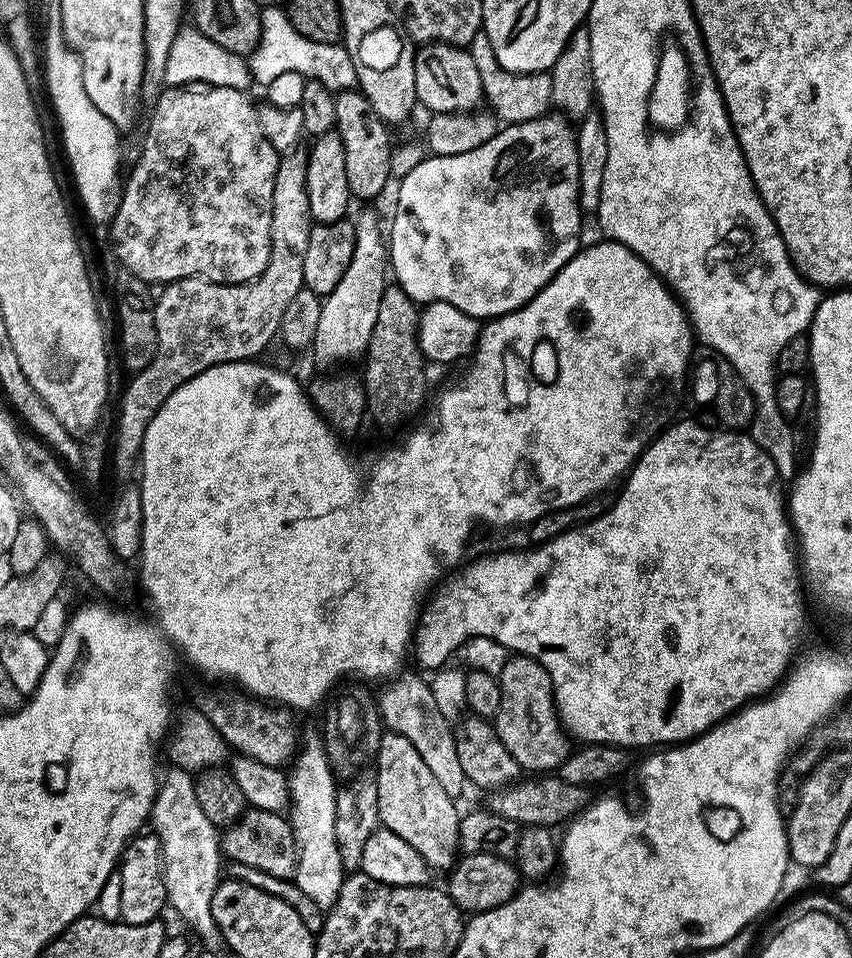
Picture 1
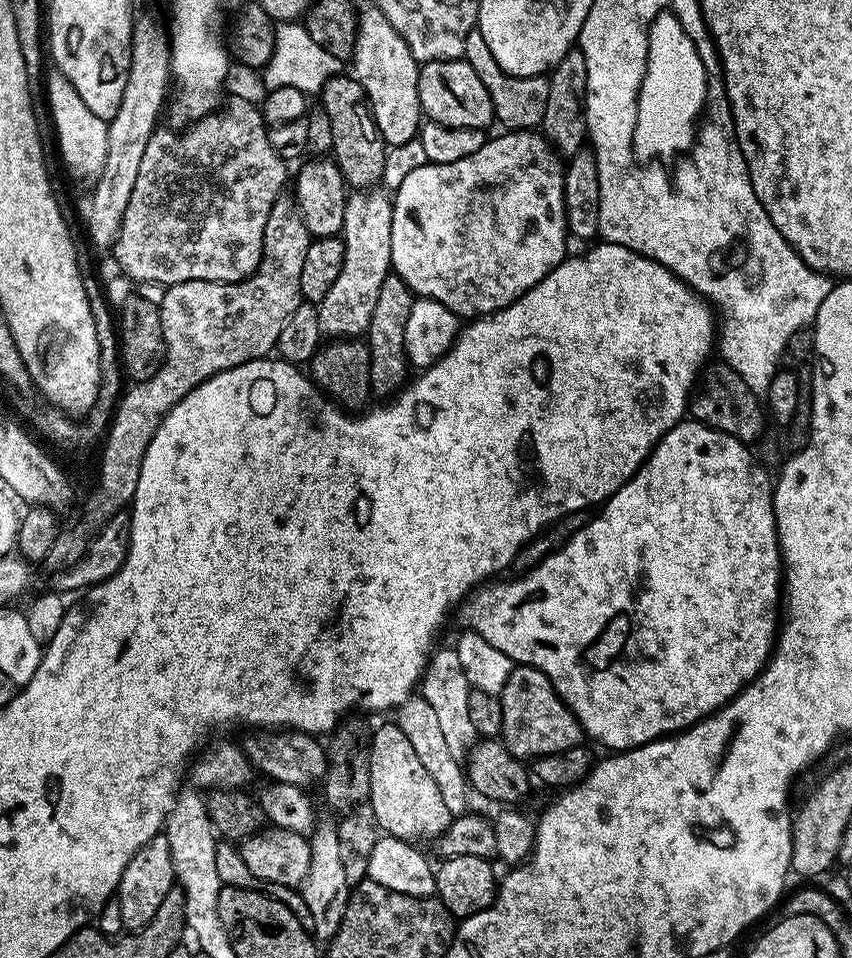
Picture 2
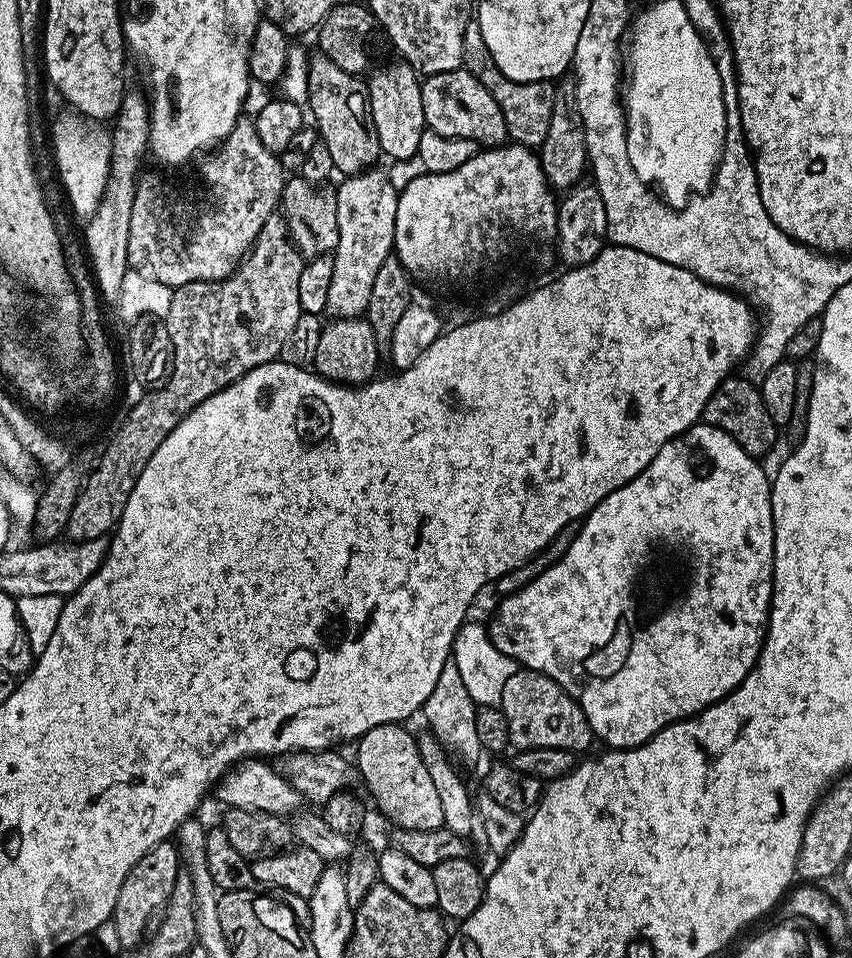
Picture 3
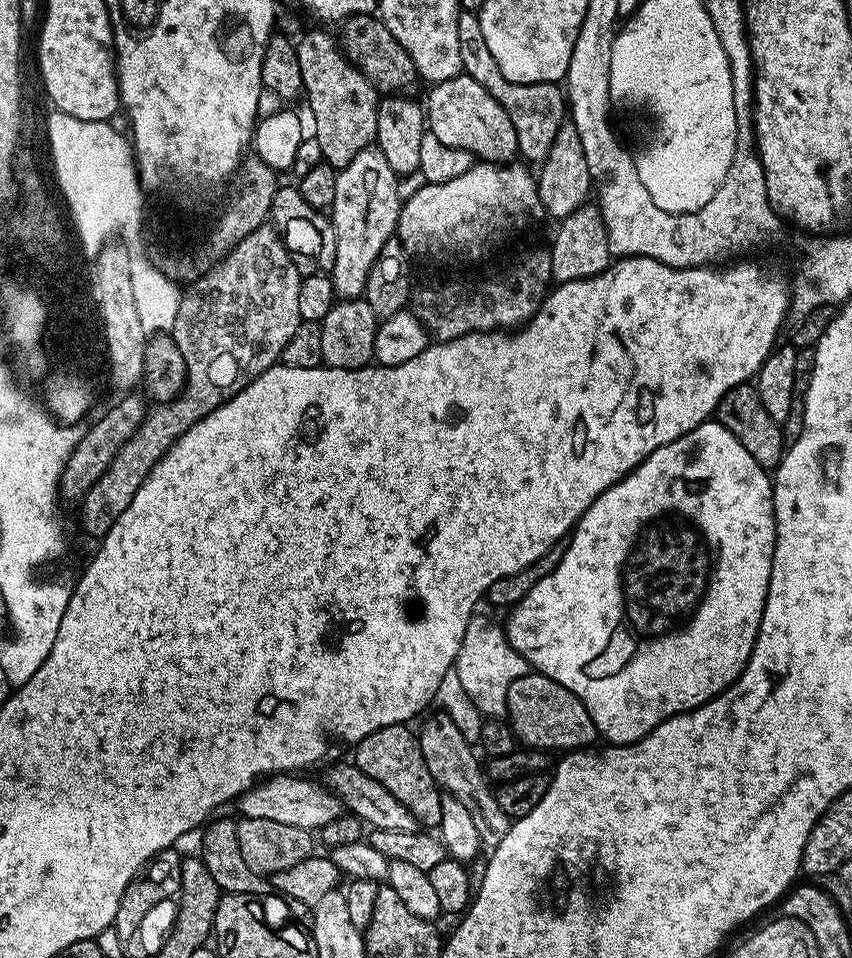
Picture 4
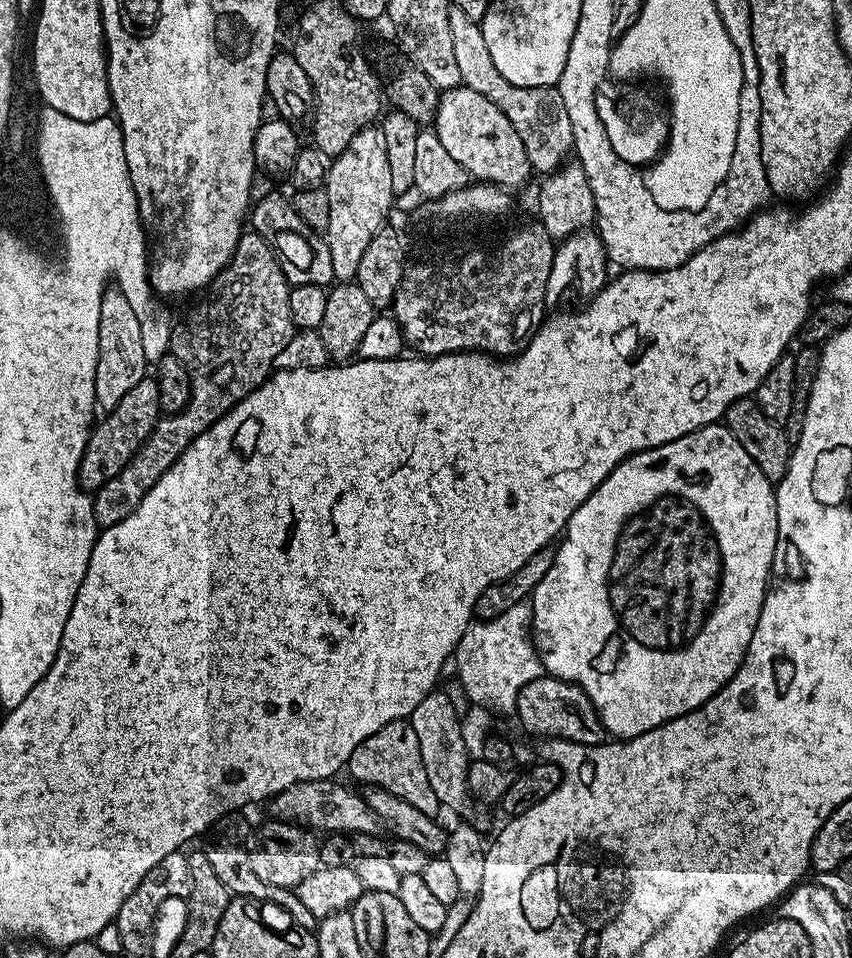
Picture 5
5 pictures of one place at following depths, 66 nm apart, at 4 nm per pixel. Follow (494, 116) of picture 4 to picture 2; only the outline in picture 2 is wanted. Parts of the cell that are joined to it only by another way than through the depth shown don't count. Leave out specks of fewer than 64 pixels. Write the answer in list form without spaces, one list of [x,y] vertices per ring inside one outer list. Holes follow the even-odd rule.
[[[463,58],[421,63],[418,98],[421,113],[433,124],[441,124],[447,128],[487,129],[488,123],[493,123],[494,120],[490,94],[486,86],[482,86],[482,78],[474,74],[474,66],[470,66]]]

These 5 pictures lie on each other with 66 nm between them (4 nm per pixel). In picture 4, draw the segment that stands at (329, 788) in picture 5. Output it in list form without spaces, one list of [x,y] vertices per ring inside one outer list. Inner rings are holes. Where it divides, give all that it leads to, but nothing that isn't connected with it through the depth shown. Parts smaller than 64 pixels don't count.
[[[273,774],[261,779],[255,788],[249,788],[239,797],[239,815],[248,818],[266,818],[267,821],[282,822],[283,825],[319,830],[334,822],[342,814],[342,801],[335,792],[323,783],[315,784],[304,774]]]

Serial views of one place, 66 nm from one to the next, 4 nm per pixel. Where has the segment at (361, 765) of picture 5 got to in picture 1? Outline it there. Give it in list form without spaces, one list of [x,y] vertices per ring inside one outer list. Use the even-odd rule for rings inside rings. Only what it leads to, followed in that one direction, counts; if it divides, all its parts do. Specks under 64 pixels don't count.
[[[385,731],[374,761],[380,824],[414,847],[433,871],[449,871],[458,858],[460,817],[457,801],[434,779],[418,750],[402,734]]]

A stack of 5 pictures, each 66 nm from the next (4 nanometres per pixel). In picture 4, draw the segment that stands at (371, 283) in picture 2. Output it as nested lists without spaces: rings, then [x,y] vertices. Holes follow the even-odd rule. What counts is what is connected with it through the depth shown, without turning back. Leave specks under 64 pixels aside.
[[[373,146],[363,148],[344,168],[336,174],[334,202],[330,209],[336,253],[331,270],[332,285],[337,297],[355,300],[363,297],[366,280],[370,278],[370,266],[380,257],[382,246],[393,239],[396,223],[400,221],[400,184],[397,174],[390,170],[390,162]]]

